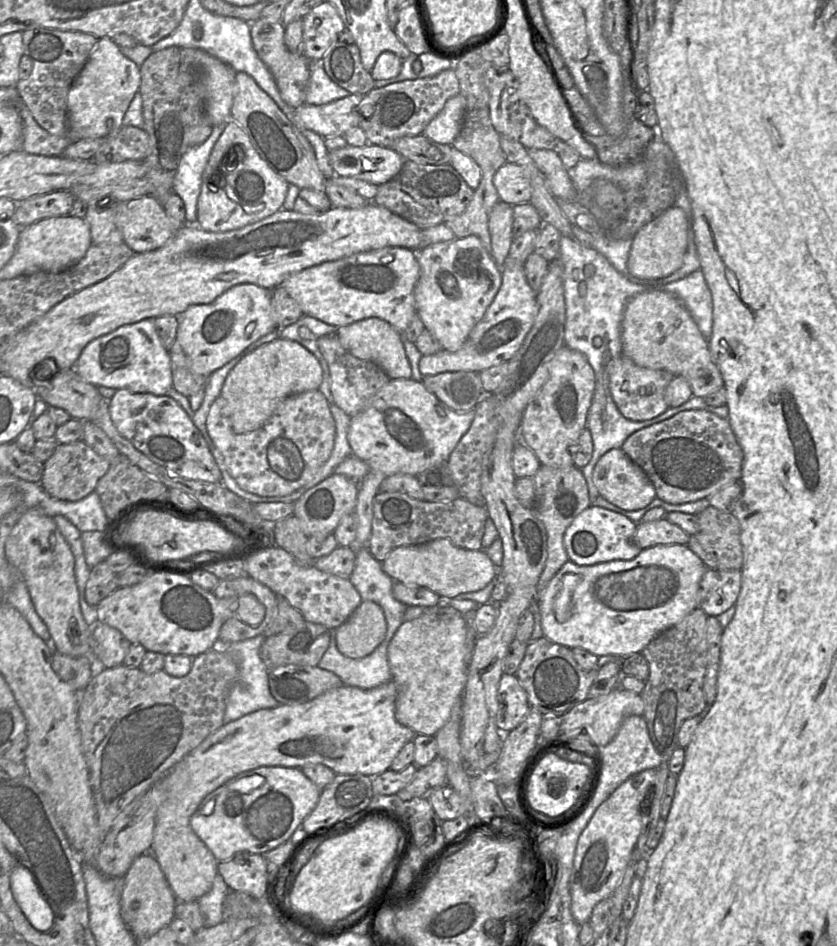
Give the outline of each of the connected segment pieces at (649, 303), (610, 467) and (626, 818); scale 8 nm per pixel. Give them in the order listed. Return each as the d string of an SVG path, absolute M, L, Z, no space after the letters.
M649 290L628 302L621 323L621 344L622 354L636 365L684 377L696 397L705 398L724 387L721 373L711 358L708 340L684 304L670 293Z
M622 448L611 449L598 460L593 469L592 480L601 497L623 510L643 509L656 497L655 488L646 473L623 452Z
M646 769L630 776L597 808L579 836L570 877L571 913L579 925L589 921L594 906L610 897L621 880L643 827L643 807L651 809L656 775L657 769Z

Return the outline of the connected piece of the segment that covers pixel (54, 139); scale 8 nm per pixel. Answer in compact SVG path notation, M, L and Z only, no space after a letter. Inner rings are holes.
M21 99L20 118L23 135L21 150L35 155L61 156L73 142L68 136L55 136L41 128Z

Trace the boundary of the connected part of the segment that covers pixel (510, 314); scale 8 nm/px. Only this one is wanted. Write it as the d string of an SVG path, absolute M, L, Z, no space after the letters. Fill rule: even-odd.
M507 257L502 272L502 284L482 319L471 330L464 345L455 352L440 352L421 357L419 371L422 376L443 372L481 372L508 362L521 347L532 328L537 313L537 294L527 282L524 265Z

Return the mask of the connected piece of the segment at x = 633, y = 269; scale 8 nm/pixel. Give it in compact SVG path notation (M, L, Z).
M673 206L643 226L633 238L627 262L629 272L643 280L659 280L675 272L683 263L689 242L689 219L679 207Z

